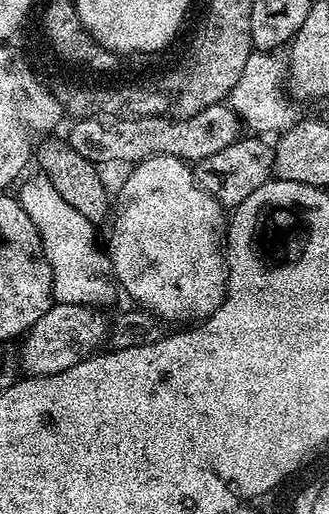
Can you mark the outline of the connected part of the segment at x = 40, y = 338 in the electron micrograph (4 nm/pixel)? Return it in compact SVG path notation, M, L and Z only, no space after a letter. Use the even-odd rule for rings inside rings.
M55 302L21 340L21 370L27 376L64 373L64 369L72 369L72 365L97 352L108 339L108 319L98 311L101 310L94 305Z

